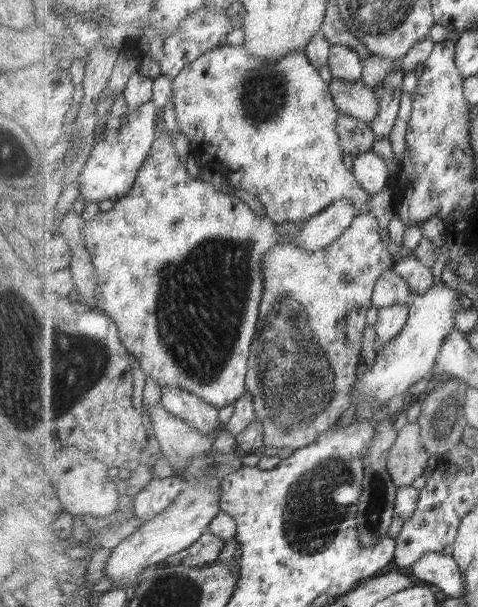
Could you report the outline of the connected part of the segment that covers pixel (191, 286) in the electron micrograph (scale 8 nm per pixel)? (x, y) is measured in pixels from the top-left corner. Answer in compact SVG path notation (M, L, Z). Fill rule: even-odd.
M161 130L155 139L151 155L146 158L146 163L142 166L141 171L139 171L138 178L131 192L115 202L110 211L97 212L91 219L86 219L83 234L95 265L96 274L96 290L93 295L93 305L104 310L118 324L122 343L136 357L144 374L150 376L151 379L155 379L162 390L181 388L194 393L202 400L214 405L215 408L221 409L224 406L229 406L229 404L238 403L247 394L246 376L250 362L250 348L254 343L255 335L257 335L260 304L262 303L266 284L262 265L264 254L267 254L277 243L284 240L294 242L298 244L299 248L308 250L309 252L317 252L319 249L323 250L345 234L345 231L352 225L357 214L359 212L356 212L353 201L342 199L331 204L325 211L320 211L312 219L298 223L298 229L293 234L280 235L277 233L279 224L268 214L257 214L249 204L245 204L237 196L225 194L225 192L222 194L211 182L205 182L205 180L201 180L199 177L191 176L189 170L185 168L185 164L181 162L181 158L177 156L177 150L173 147L170 134L165 130Z

